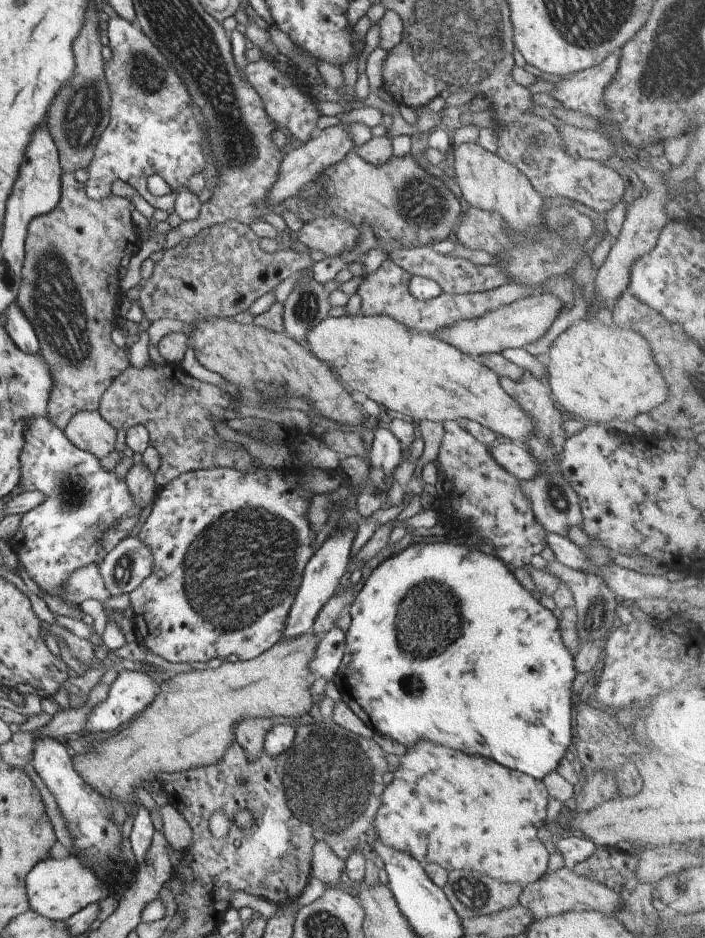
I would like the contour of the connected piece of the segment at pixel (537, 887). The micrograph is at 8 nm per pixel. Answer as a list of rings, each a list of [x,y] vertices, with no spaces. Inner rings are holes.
[[[564,866],[533,884],[522,886],[519,904],[531,913],[534,921],[581,912],[576,904],[584,888],[584,878]],[[556,872],[560,872],[560,876]]]

